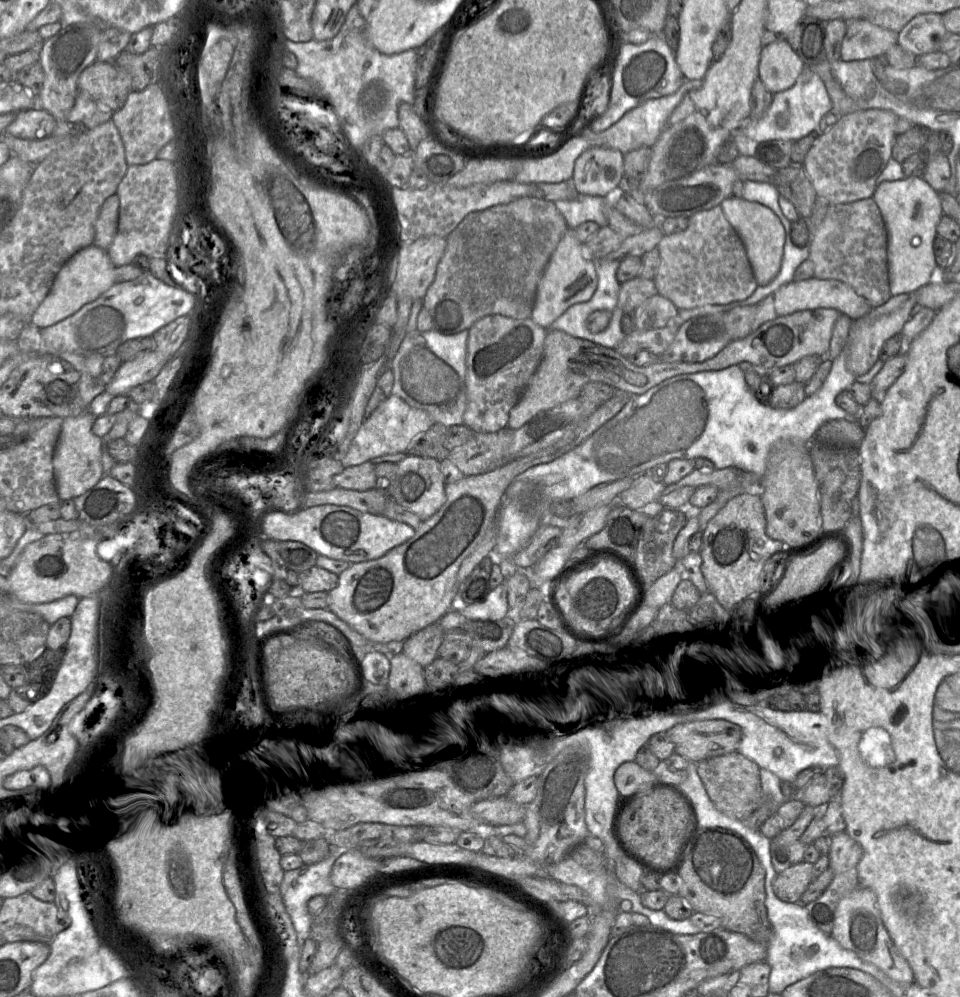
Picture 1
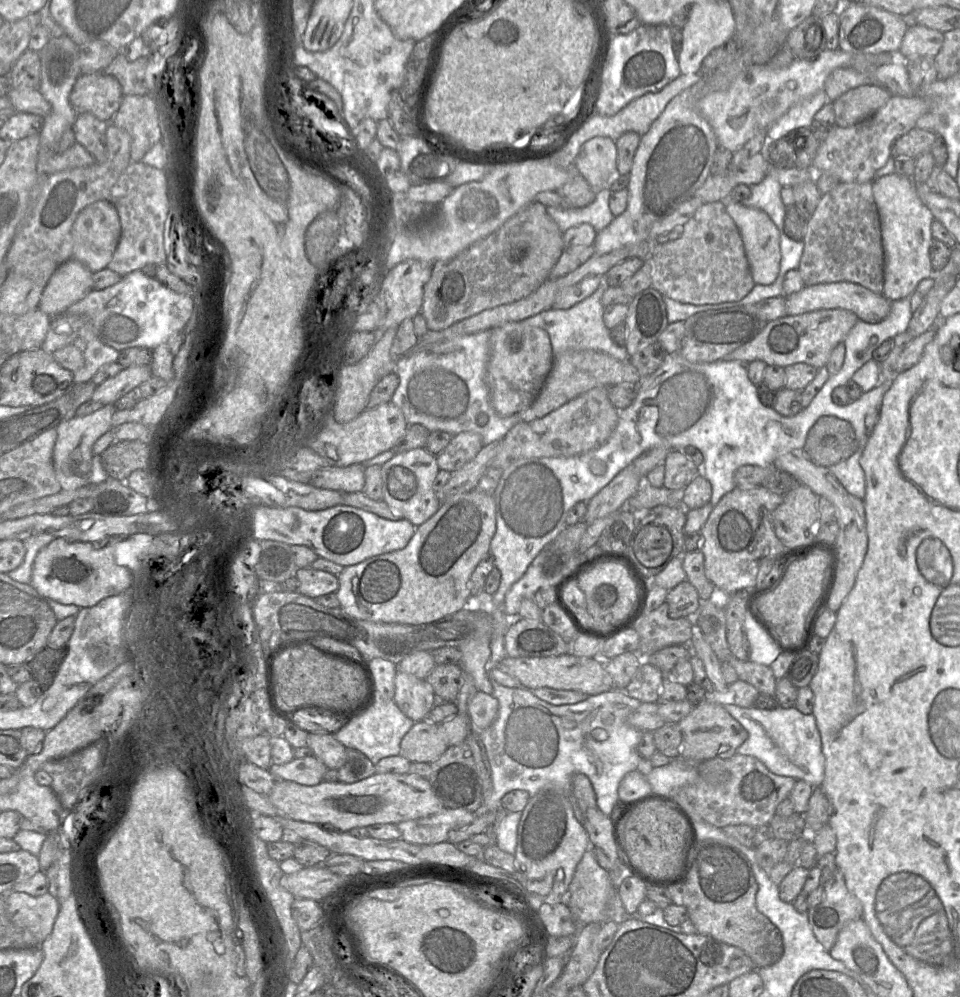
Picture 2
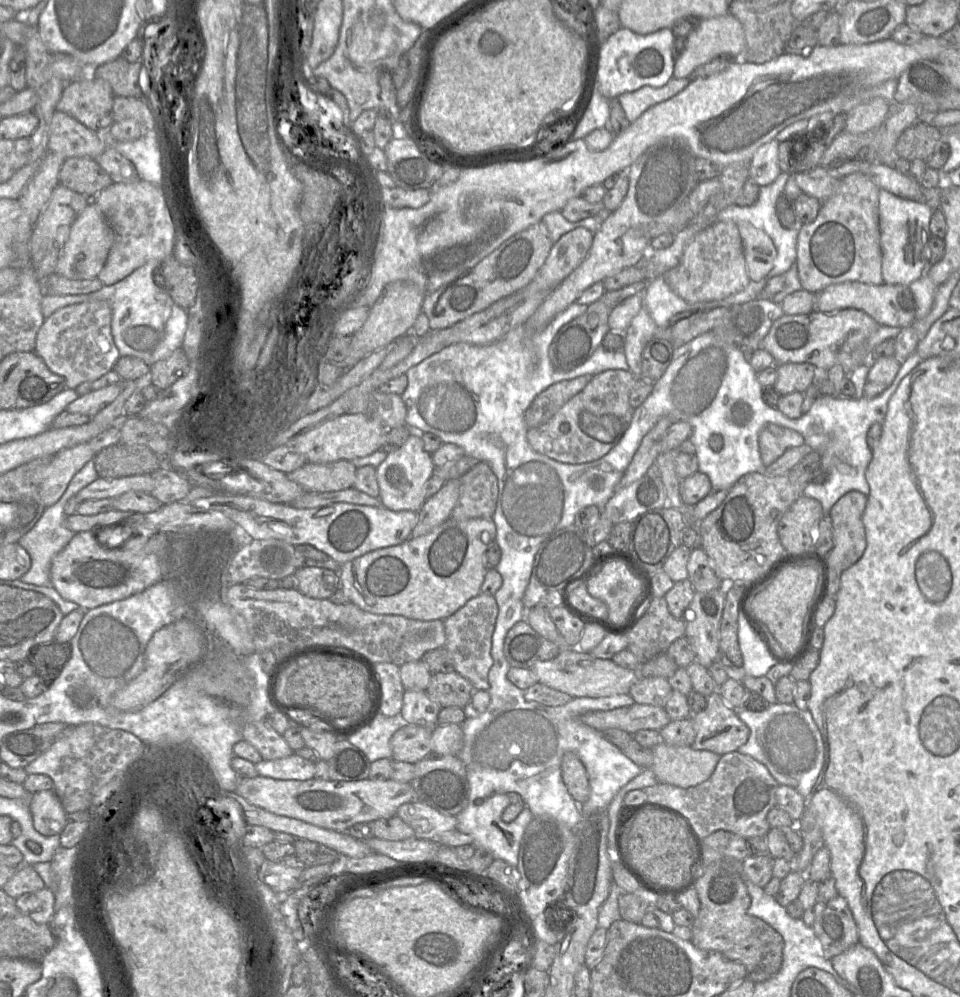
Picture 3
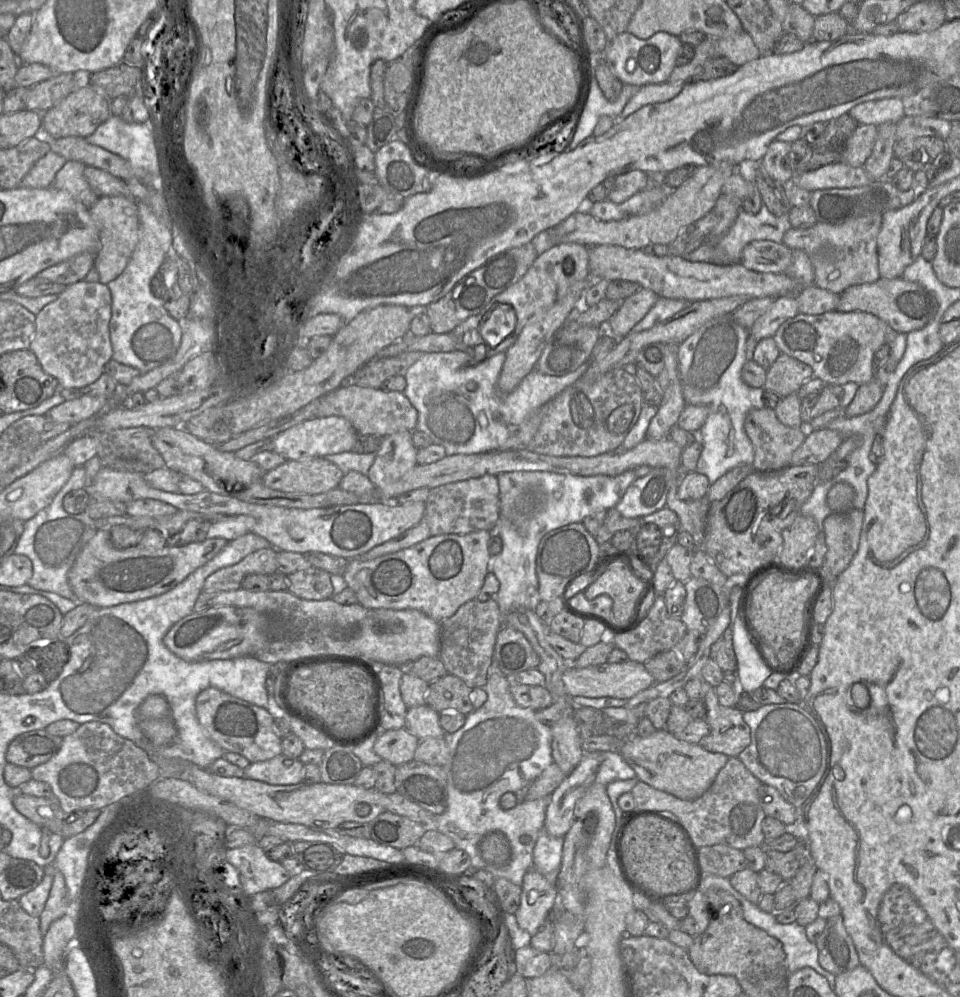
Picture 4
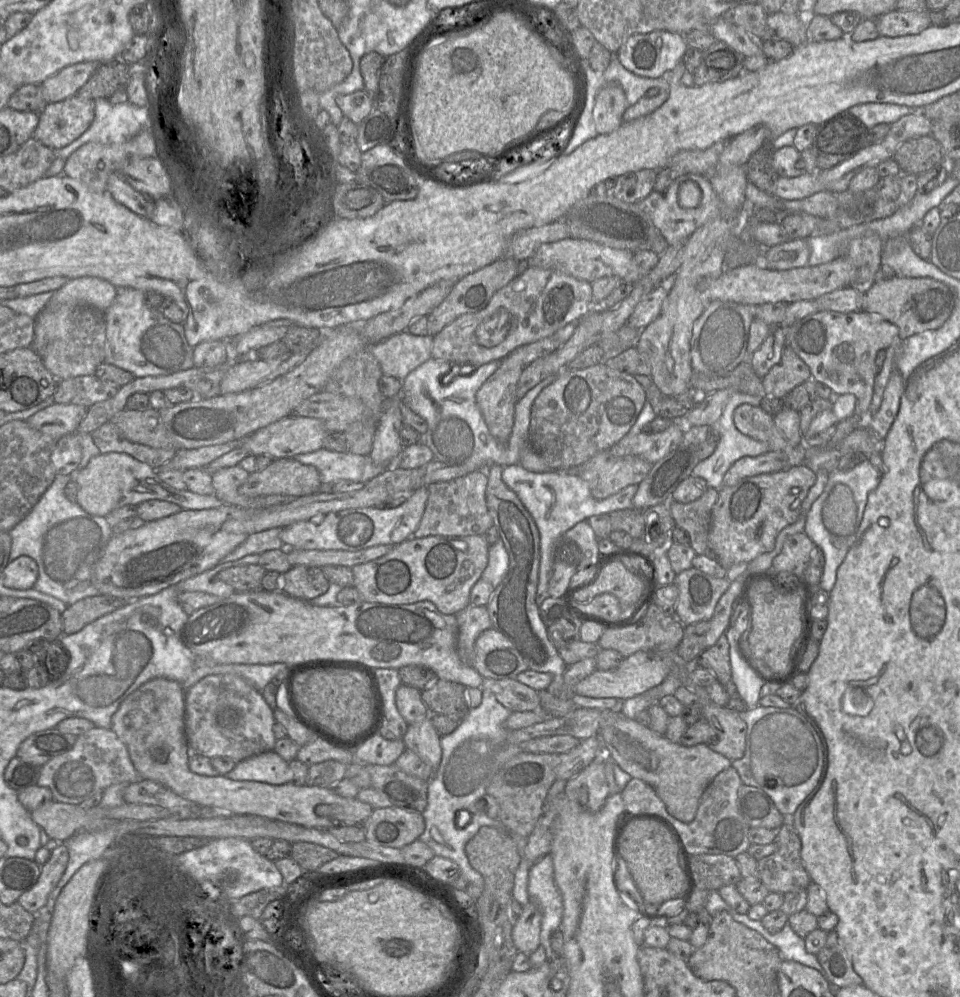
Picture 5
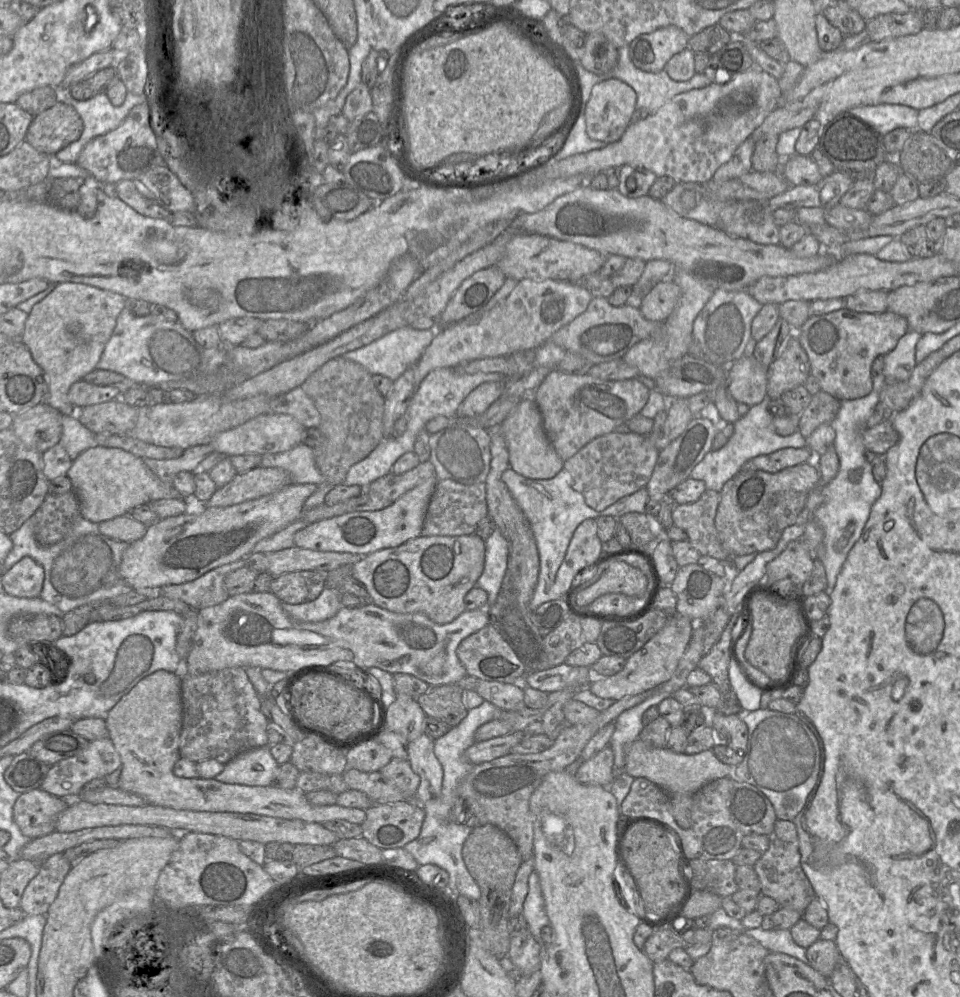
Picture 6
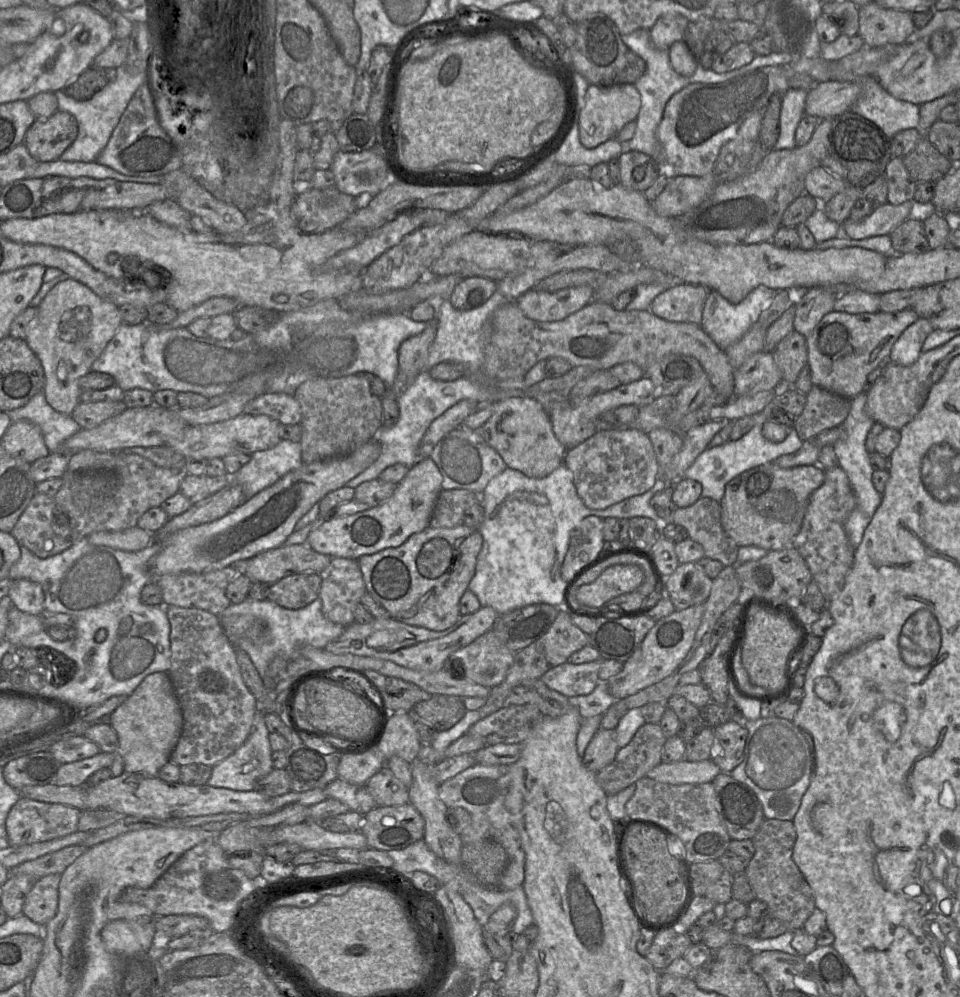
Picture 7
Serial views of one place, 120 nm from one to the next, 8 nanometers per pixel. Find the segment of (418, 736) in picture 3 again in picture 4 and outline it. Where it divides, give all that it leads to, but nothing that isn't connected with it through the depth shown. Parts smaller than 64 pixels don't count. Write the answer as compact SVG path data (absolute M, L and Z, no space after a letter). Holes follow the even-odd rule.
M406 728L381 730L373 748L383 761L398 766L414 760L419 743L420 740Z

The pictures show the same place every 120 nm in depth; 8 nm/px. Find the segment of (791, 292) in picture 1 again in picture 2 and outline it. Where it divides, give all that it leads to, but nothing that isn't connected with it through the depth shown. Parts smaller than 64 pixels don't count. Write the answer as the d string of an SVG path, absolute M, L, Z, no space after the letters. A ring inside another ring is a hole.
M840 281L805 286L786 296L786 314L798 315L820 309L845 309L855 313L860 320L876 323L886 318L892 301L883 294L875 293L860 284Z

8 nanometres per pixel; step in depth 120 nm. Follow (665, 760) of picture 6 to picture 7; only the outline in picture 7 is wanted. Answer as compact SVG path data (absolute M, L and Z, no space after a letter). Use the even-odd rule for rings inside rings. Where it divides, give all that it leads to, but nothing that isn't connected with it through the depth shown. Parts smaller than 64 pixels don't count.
M712 759L689 762L681 760L673 763L660 763L647 773L647 777L661 783L703 784L712 782L721 772Z

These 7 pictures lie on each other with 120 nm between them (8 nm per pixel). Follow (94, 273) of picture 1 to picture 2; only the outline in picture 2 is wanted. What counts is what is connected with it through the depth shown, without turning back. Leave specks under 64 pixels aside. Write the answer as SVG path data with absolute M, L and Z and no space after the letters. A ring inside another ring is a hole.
M71 258L61 264L45 286L38 309L57 317L93 290L93 273L80 261Z

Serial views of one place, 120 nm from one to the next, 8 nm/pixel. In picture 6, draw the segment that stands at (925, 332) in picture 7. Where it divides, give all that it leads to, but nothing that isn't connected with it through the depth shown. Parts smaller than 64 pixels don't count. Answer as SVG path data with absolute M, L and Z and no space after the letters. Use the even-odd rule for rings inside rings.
M909 330L900 338L896 347L885 355L886 383L906 381L911 376L917 365L915 350L921 336L920 333Z

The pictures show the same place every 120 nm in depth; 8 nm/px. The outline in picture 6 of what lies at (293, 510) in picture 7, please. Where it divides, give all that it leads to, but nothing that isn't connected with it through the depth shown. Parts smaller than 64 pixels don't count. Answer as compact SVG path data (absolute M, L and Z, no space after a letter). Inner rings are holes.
M290 483L271 494L227 507L195 505L189 511L147 526L145 535L130 543L119 574L132 590L160 589L195 580L210 570L248 556L260 540L300 519L303 505L317 485Z

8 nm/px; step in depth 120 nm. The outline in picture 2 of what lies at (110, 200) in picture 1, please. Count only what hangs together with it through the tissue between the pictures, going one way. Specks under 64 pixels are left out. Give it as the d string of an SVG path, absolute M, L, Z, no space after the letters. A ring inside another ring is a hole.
M108 200L97 201L85 207L73 227L73 258L83 263L92 273L107 268L121 236L121 223L115 206Z

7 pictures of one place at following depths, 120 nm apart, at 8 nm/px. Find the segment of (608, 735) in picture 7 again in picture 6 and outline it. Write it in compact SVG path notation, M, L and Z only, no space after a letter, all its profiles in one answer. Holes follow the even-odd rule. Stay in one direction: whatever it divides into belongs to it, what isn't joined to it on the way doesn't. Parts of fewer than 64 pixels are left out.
M605 747L592 758L582 763L574 773L575 779L585 785L609 787L613 781L614 753Z

